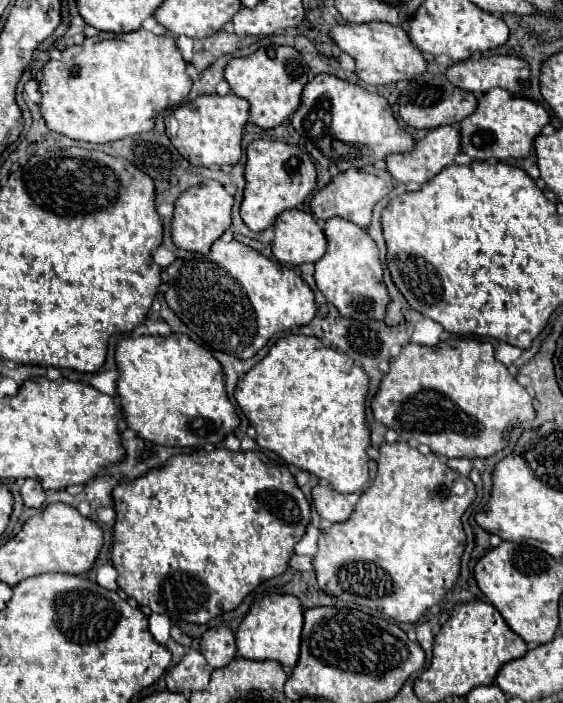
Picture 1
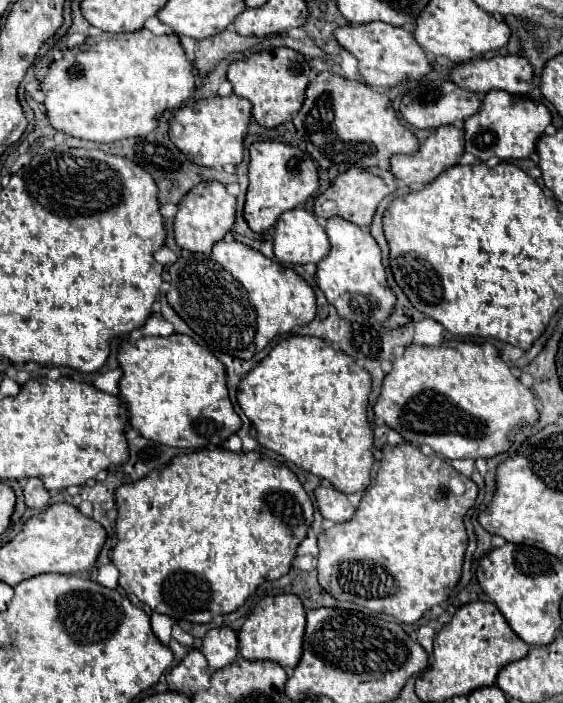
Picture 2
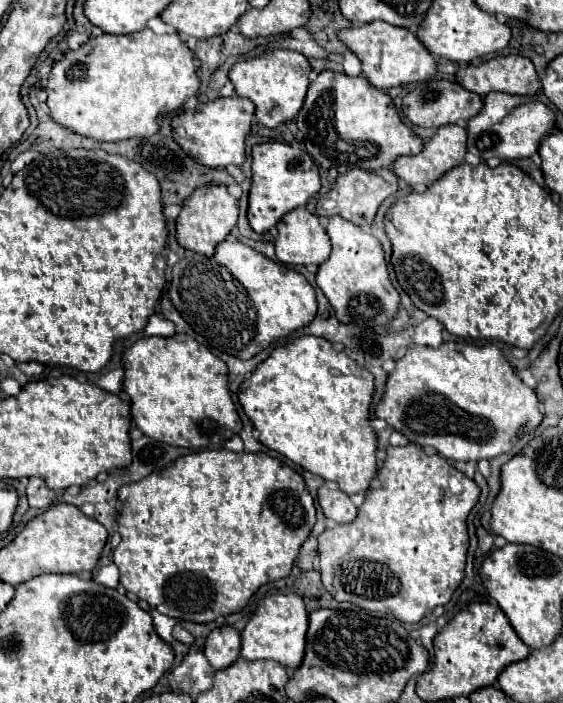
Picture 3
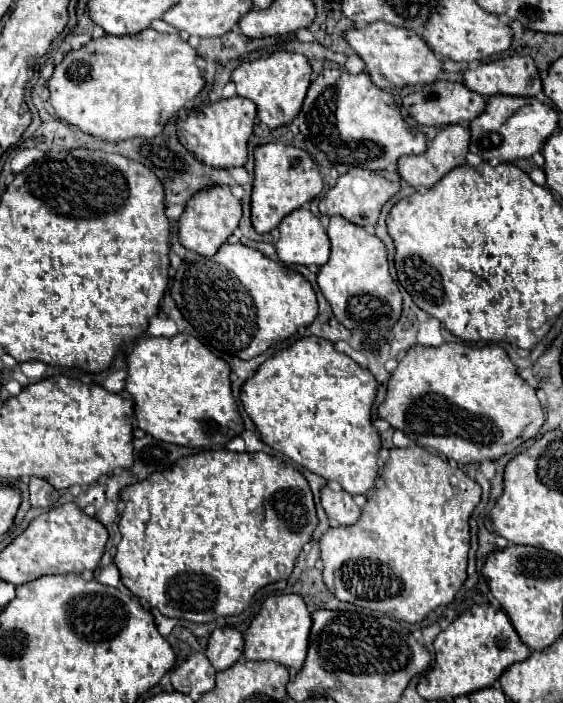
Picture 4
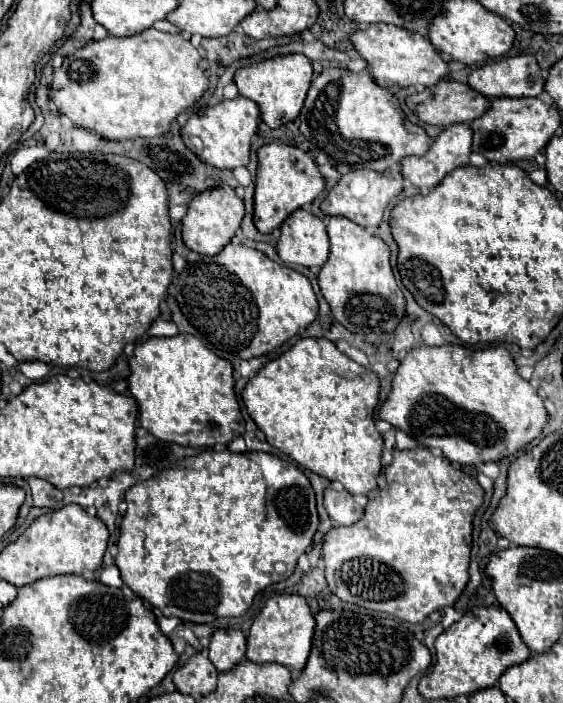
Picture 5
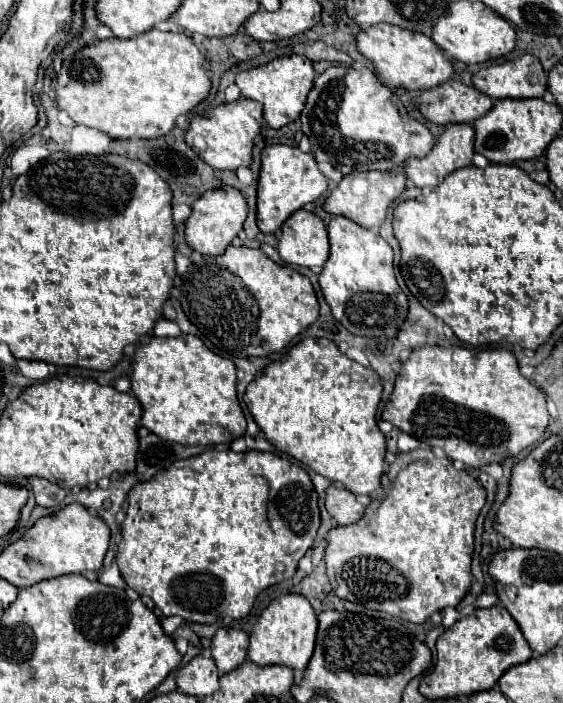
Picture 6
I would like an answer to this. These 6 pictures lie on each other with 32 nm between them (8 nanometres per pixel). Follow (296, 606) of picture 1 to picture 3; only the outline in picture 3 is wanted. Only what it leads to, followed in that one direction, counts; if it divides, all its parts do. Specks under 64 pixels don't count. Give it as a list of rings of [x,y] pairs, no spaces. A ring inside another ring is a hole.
[[[298,594],[266,596],[240,634],[242,638],[240,654],[246,660],[274,660],[282,666],[298,668],[300,660],[304,658],[306,630],[308,630],[308,612]]]

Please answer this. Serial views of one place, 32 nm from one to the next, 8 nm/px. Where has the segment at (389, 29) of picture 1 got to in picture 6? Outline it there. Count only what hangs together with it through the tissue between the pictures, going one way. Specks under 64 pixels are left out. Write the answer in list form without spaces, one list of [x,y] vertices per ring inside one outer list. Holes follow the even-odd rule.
[[[376,24],[366,30],[362,30],[356,36],[356,46],[362,56],[366,56],[374,64],[374,74],[380,78],[384,86],[394,88],[406,88],[406,90],[428,90],[436,84],[442,84],[444,80],[454,78],[452,62],[440,54],[440,48],[436,44],[418,32],[404,30],[400,26],[392,24]]]

